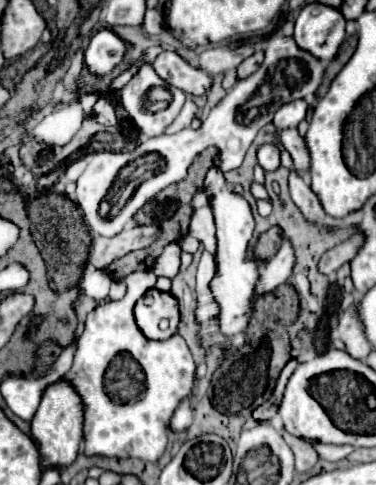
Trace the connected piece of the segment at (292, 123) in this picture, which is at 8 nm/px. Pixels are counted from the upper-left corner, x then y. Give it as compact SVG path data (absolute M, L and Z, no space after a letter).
M294 100L284 104L272 118L272 124L276 126L276 130L286 130L286 128L296 128L304 116L306 116L308 104L304 100Z

